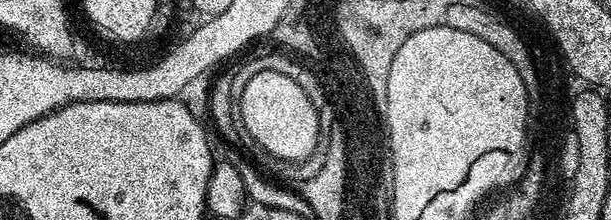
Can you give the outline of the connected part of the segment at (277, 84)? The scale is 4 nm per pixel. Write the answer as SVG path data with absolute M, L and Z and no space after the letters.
M273 67L259 68L252 79L244 81L240 89L240 108L244 127L248 127L248 135L256 139L260 149L284 151L285 157L302 157L318 144L318 113L312 99L304 95L300 83L288 79L288 75L280 75Z

